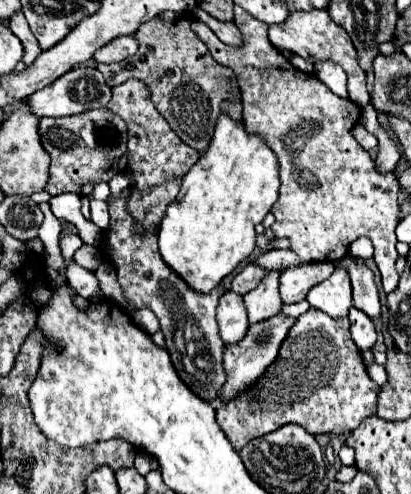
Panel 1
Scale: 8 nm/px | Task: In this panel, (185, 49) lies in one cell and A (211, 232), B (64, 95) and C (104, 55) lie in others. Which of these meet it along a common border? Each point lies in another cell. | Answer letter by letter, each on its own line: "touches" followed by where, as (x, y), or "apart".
A: touches (214, 126)
B: touches (104, 77)
C: touches (126, 58)

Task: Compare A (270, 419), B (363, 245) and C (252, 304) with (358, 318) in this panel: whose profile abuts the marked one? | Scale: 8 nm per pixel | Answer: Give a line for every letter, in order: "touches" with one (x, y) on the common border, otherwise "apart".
A: touches (352, 336)
B: apart
C: apart

